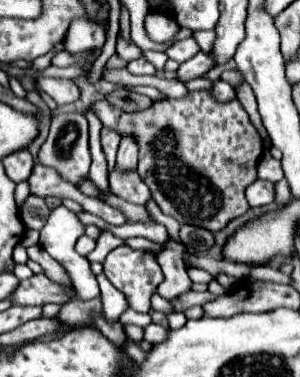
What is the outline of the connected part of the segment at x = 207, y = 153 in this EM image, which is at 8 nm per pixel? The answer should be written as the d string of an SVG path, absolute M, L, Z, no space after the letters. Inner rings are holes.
M206 90L190 92L182 100L160 100L154 102L148 110L142 112L122 112L110 106L106 100L92 104L92 110L98 114L106 128L116 130L120 136L130 136L138 144L138 174L146 182L152 192L152 200L160 206L160 210L180 224L194 224L212 232L224 228L232 218L242 216L250 206L244 196L244 190L256 180L258 158L262 156L262 138L258 130L252 126L248 114L240 106L238 100L218 104Z

